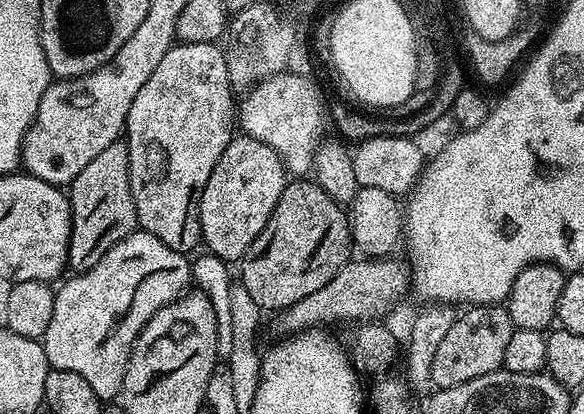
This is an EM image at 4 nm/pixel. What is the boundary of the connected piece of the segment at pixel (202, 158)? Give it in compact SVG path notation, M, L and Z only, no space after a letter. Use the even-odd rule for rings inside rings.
M179 42L171 47L161 64L153 71L153 76L145 80L145 85L129 108L125 127L125 141L129 152L129 180L133 192L133 204L139 221L138 229L147 230L161 244L169 244L177 252L185 255L200 245L203 233L199 223L199 201L213 168L221 160L221 152L231 143L237 126L237 102L233 97L227 55L214 42Z

